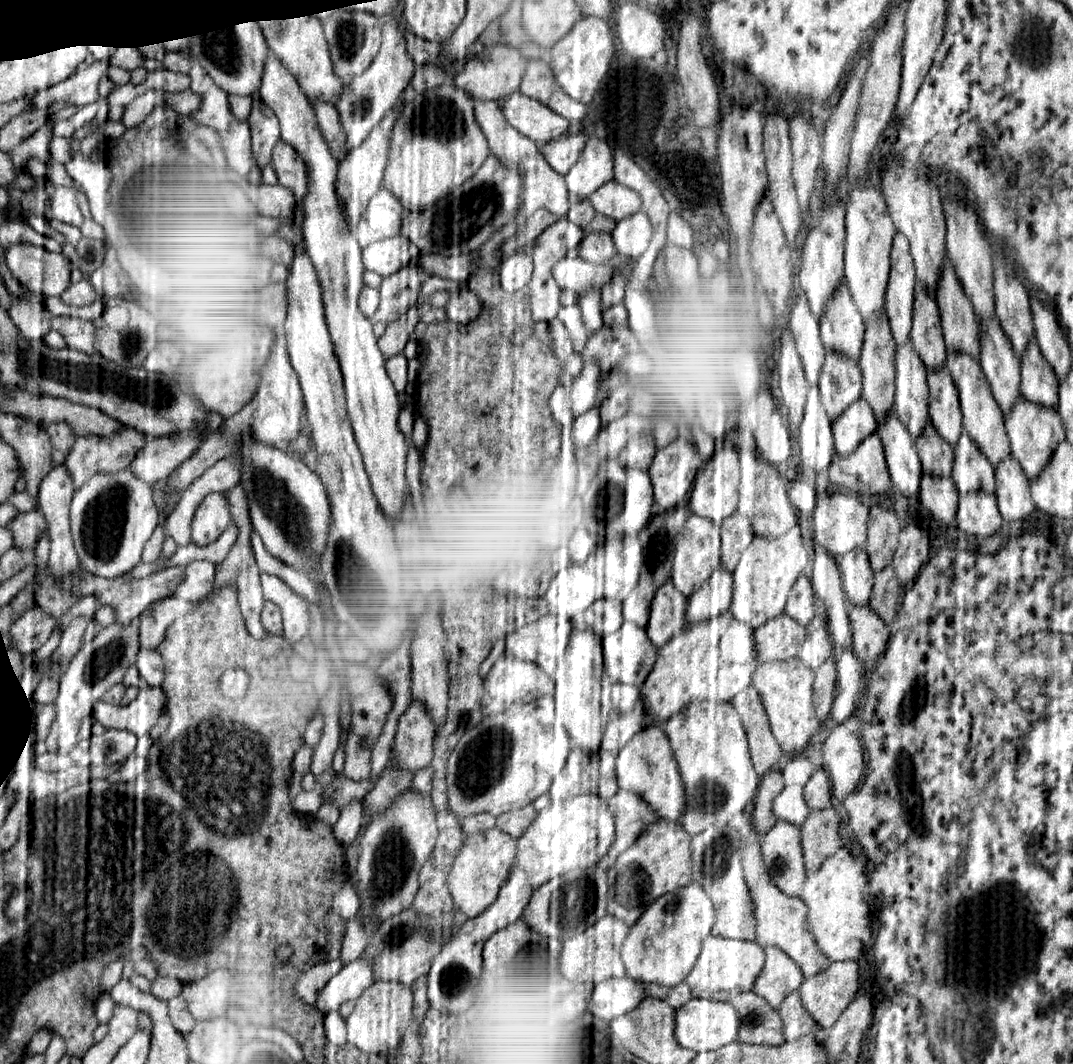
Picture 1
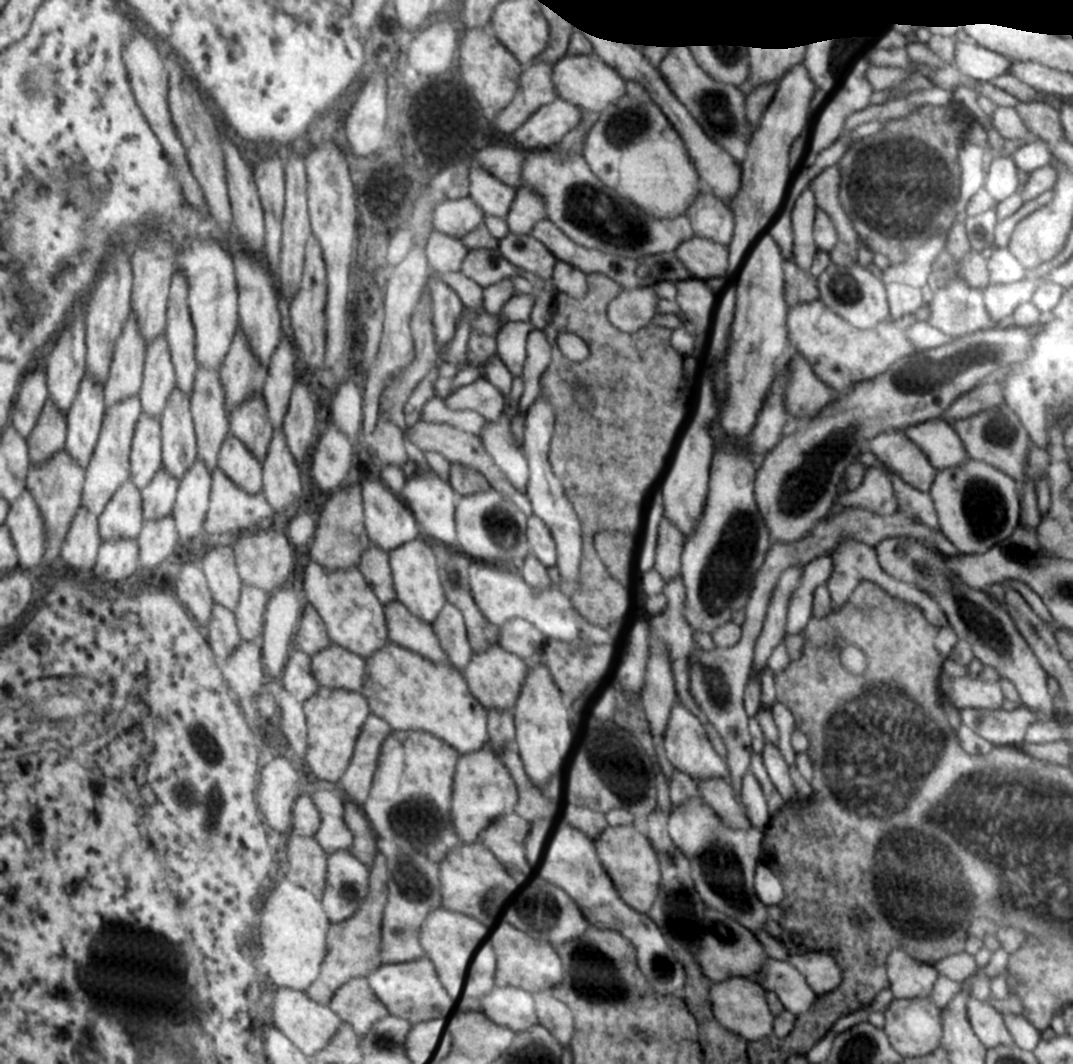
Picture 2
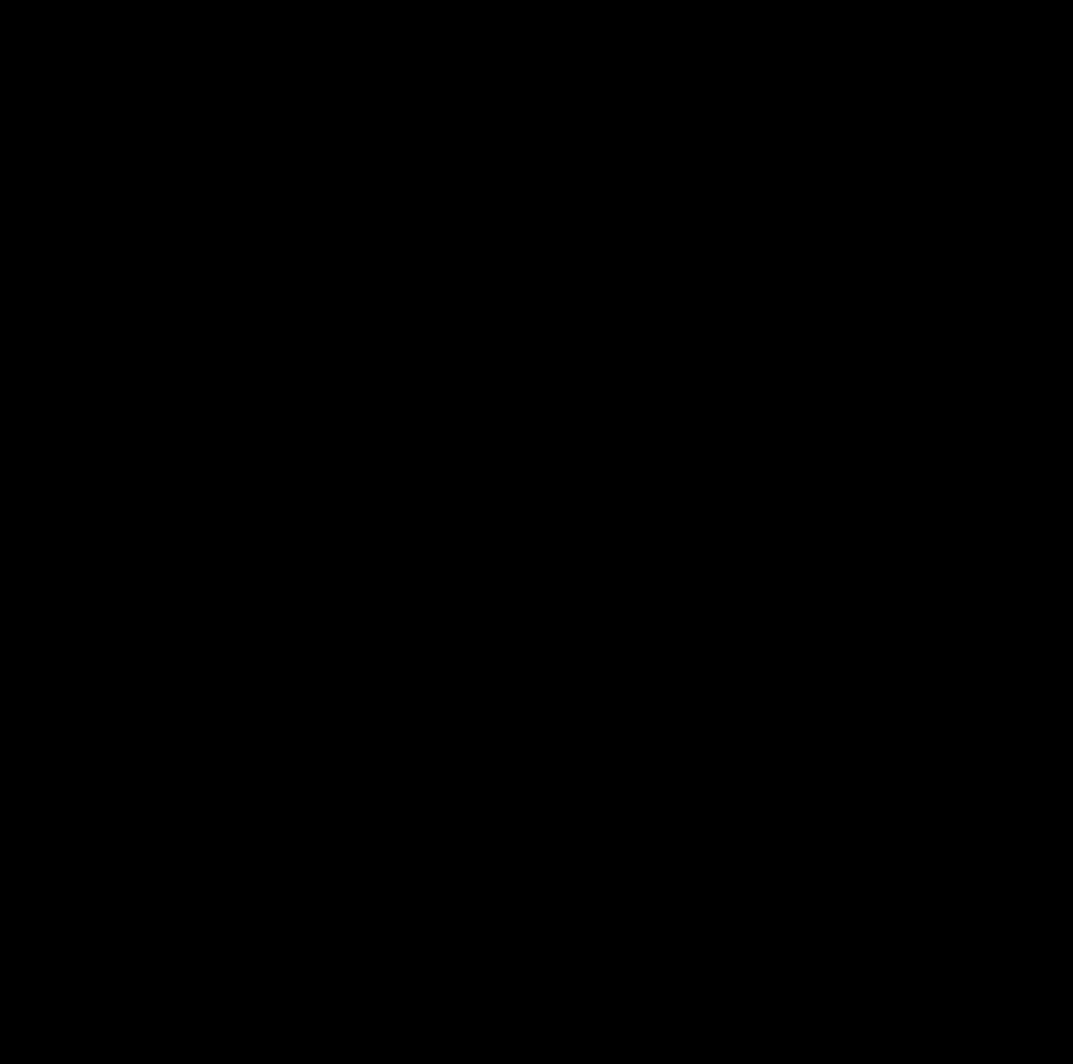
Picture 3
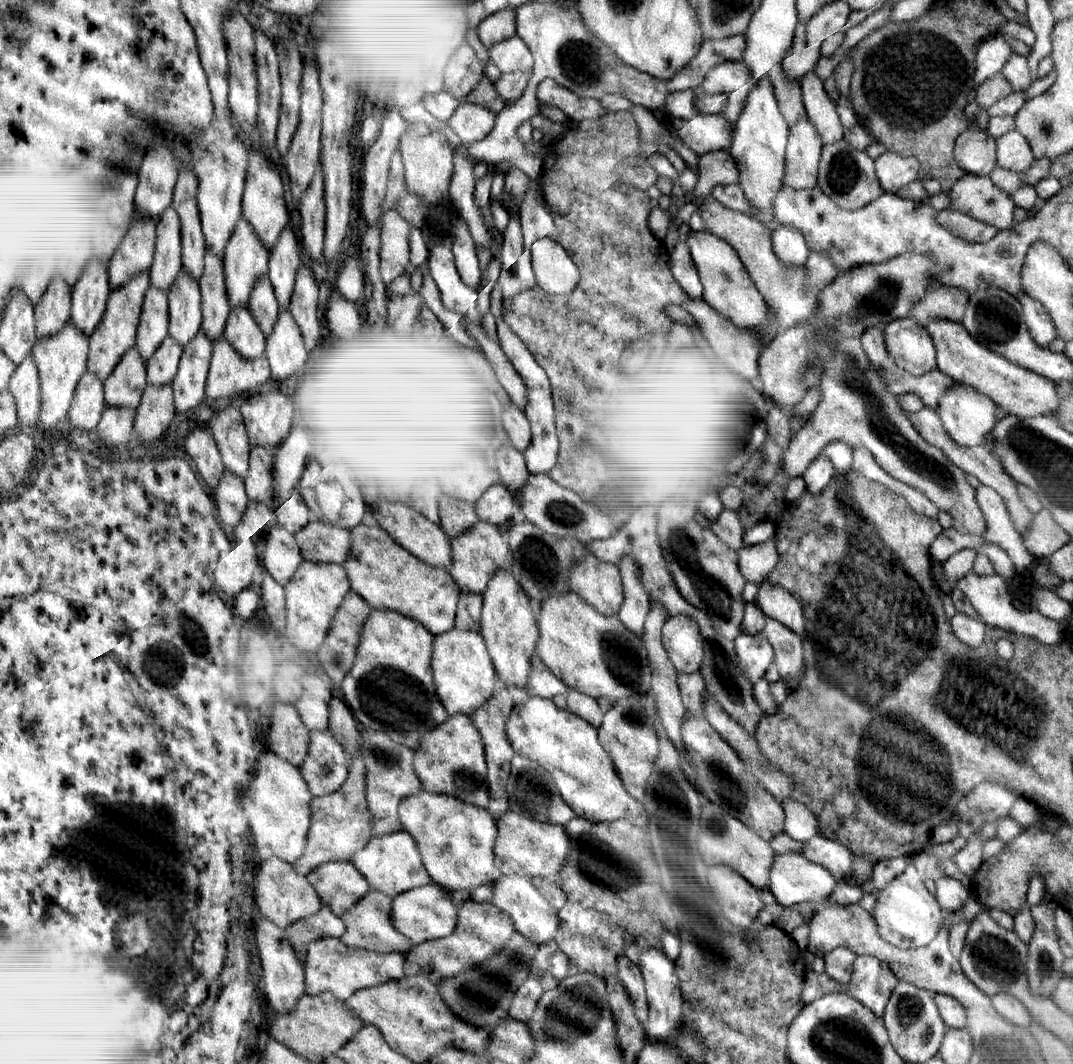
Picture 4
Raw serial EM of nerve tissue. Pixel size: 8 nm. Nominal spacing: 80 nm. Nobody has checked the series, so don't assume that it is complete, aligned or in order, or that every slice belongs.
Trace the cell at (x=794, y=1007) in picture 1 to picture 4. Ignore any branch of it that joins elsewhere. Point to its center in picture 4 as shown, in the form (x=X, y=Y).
(x=324, y=925)

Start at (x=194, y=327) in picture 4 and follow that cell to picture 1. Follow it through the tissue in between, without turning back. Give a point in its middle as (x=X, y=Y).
(x=911, y=406)

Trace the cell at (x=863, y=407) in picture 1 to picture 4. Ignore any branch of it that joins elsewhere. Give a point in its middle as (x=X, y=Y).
(x=242, y=331)

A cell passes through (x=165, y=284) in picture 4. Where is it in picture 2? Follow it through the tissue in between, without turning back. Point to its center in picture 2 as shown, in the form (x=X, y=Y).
(x=158, y=380)

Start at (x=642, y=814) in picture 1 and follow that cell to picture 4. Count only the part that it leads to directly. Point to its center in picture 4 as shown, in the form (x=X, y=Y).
(x=488, y=721)

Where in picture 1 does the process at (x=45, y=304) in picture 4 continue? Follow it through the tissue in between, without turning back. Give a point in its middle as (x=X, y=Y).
(x=1039, y=385)

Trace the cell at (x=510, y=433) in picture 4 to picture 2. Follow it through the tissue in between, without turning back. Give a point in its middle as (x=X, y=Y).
(x=539, y=539)

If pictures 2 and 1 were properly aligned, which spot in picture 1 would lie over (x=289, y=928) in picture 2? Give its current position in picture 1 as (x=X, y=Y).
(x=837, y=899)

